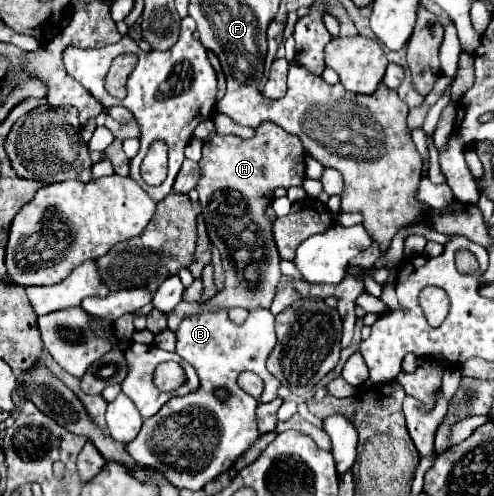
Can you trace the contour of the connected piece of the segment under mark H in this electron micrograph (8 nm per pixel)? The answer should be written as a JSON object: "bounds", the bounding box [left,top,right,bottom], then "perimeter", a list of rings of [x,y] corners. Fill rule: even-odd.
{"bounds":[197,122,305,310],"perimeter":[[[263,122],[251,140],[243,140],[239,136],[215,134],[211,140],[205,142],[203,158],[199,160],[201,178],[197,184],[197,192],[199,192],[199,202],[203,208],[207,234],[211,238],[211,244],[221,252],[223,270],[225,270],[225,286],[215,298],[211,298],[211,302],[205,302],[207,308],[241,306],[247,310],[255,310],[255,308],[271,306],[277,284],[281,280],[281,270],[279,270],[281,256],[273,240],[273,220],[267,216],[267,206],[273,202],[273,192],[279,186],[285,186],[285,188],[301,186],[305,178],[303,154],[305,154],[305,148],[299,142],[299,138],[285,132],[281,126],[275,126],[273,122]]]}

